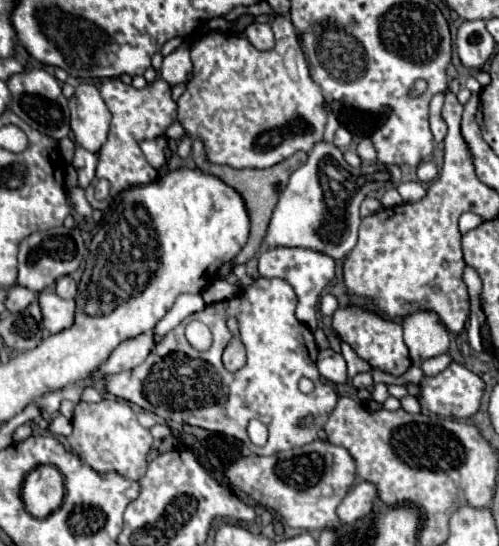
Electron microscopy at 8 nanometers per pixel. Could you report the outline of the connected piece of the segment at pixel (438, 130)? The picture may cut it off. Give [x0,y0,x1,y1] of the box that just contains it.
[429,93,447,142]

